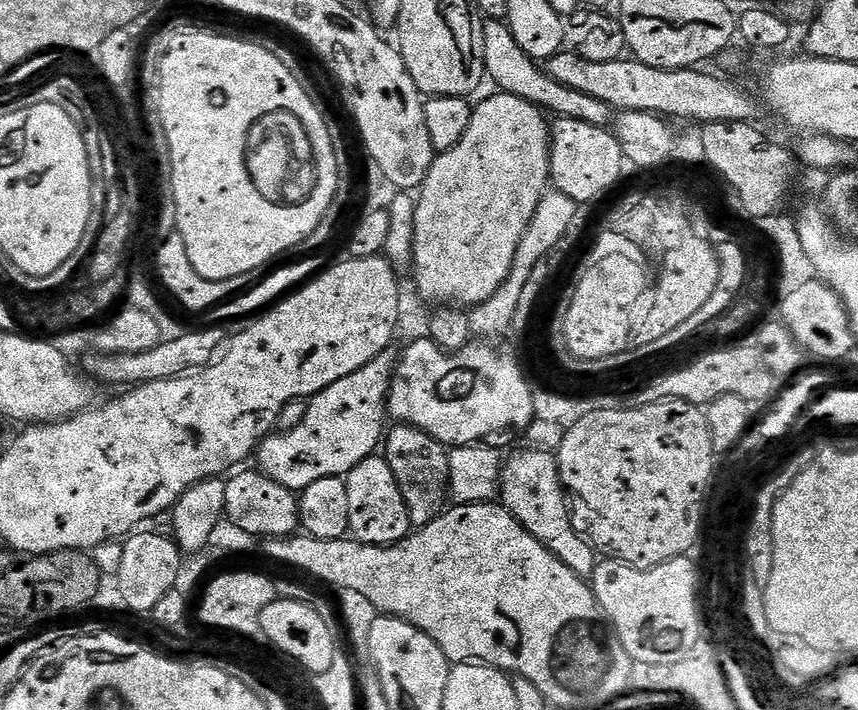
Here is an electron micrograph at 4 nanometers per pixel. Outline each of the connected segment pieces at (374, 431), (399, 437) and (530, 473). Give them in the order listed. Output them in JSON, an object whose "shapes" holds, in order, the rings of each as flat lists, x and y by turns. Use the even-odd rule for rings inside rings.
{"shapes":[[[385,350,366,362,362,370,338,378,338,382,311,397,307,401,305,417,296,426,273,431,260,441,259,471,297,494,310,486,310,482,318,482,318,478,347,477,348,472,373,455,385,439,384,420,389,419,388,391,397,363,397,353]],[[396,426,393,432,391,429,387,433,382,452,390,470,394,470,394,478,402,490,402,498,406,502,413,525,416,528,424,528,445,511,450,500,449,449,420,428]],[[529,447,529,452,518,452,506,460,500,478,498,496,508,513,519,524,542,542,554,555,574,574,585,578,591,577,598,563,597,549,578,530,572,521,570,497,560,481,560,468,556,465,556,457,551,451,539,447]]]}

